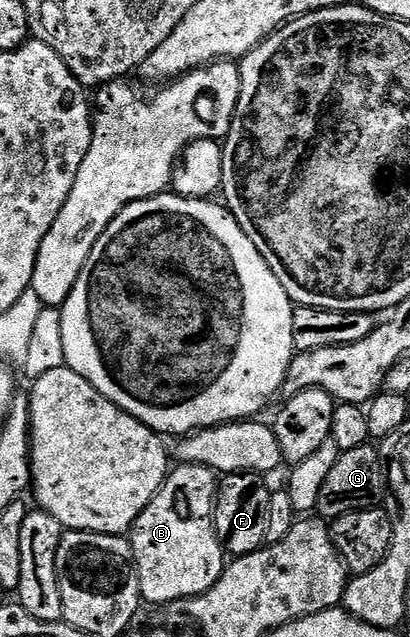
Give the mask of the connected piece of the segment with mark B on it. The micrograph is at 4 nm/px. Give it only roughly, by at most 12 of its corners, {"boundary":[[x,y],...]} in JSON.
{"boundary":[[176,465],[129,531],[139,597],[223,575],[215,471]]}

